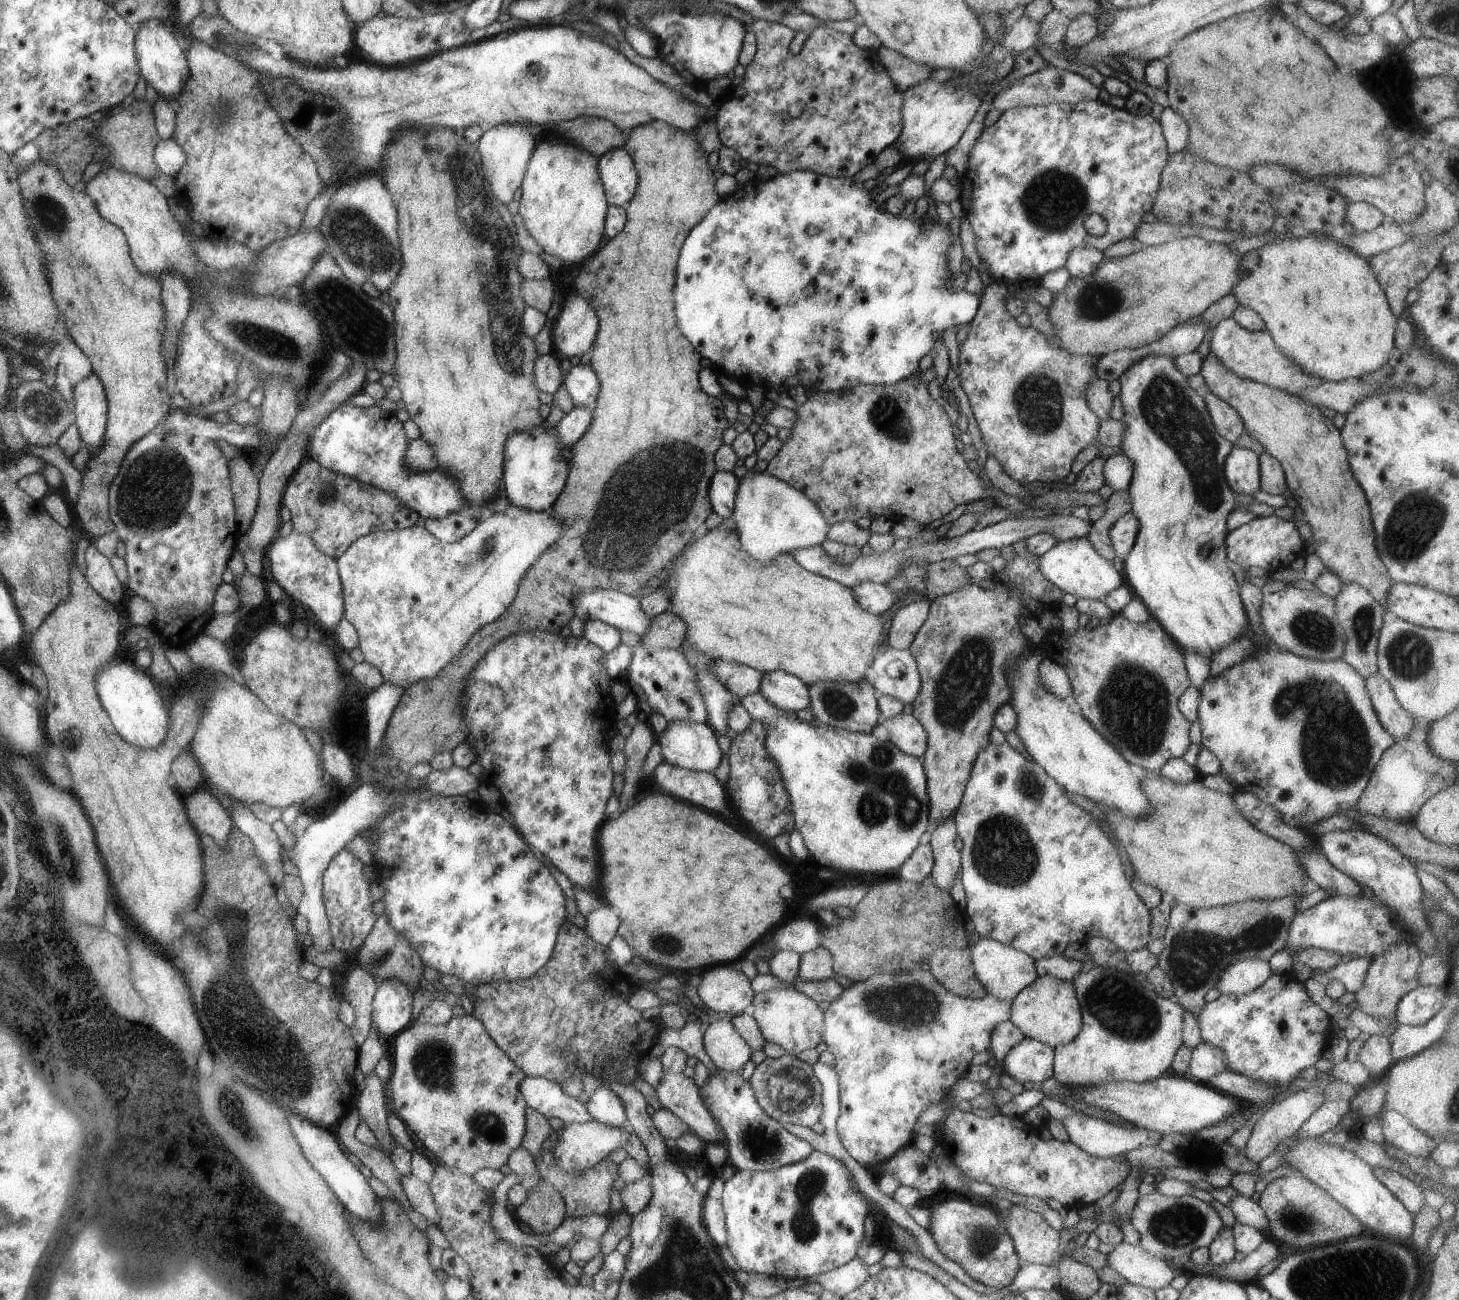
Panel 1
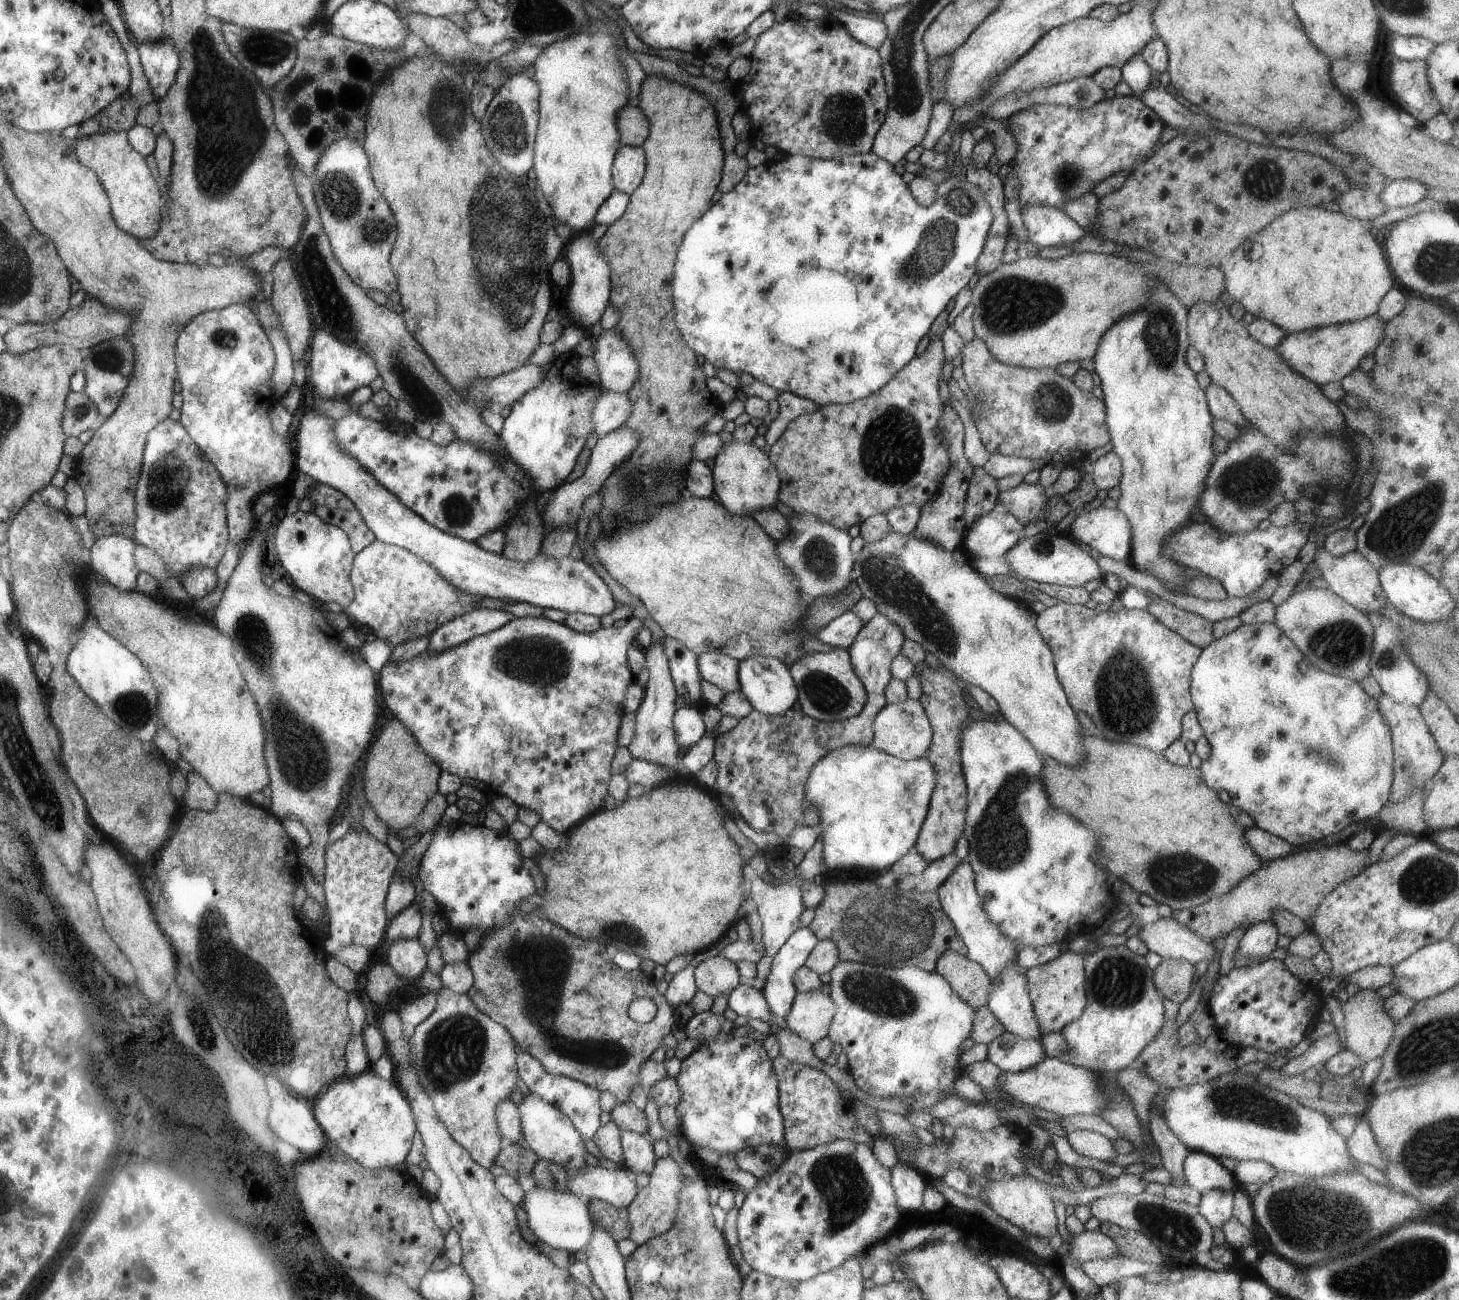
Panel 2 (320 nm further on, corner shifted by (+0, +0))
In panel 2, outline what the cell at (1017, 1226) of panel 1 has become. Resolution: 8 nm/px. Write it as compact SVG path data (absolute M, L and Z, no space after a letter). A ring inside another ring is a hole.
M1028 1173L1015 1177L1004 1177L997 1181L989 1181L984 1187L985 1200L998 1216L1002 1216L1004 1220L1011 1222L1021 1231L1033 1234L1036 1237L1042 1236L1044 1238L1046 1236L1050 1239L1057 1232L1058 1219L1048 1184L1037 1180Z

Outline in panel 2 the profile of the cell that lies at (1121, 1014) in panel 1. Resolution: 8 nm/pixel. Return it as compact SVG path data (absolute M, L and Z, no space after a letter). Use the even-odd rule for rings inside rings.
M1126 945L1102 947L1092 951L1084 959L1084 970L1087 1005L1080 1018L1062 1029L1067 1042L1063 1061L1090 1069L1102 1076L1116 1075L1120 1070L1131 1066L1142 1049L1158 1036L1165 1019L1164 998L1155 987L1153 970L1148 968L1145 958L1132 952Z

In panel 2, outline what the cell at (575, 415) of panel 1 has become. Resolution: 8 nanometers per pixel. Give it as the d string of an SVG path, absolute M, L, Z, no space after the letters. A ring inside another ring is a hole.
M603 391L591 414L595 422L595 437L604 436L622 427L631 414L632 403L627 393Z

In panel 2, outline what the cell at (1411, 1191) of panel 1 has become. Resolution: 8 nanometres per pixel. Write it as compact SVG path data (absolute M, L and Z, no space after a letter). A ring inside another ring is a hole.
M1362 1115L1358 1117L1355 1129L1351 1136L1346 1138L1346 1142L1349 1155L1353 1159L1362 1164L1370 1164L1382 1172L1387 1167L1387 1160L1381 1154L1371 1126Z

